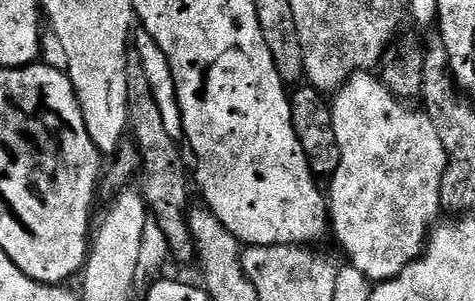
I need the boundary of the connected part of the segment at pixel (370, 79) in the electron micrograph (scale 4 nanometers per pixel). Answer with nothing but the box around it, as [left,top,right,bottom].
[328,71,444,285]

